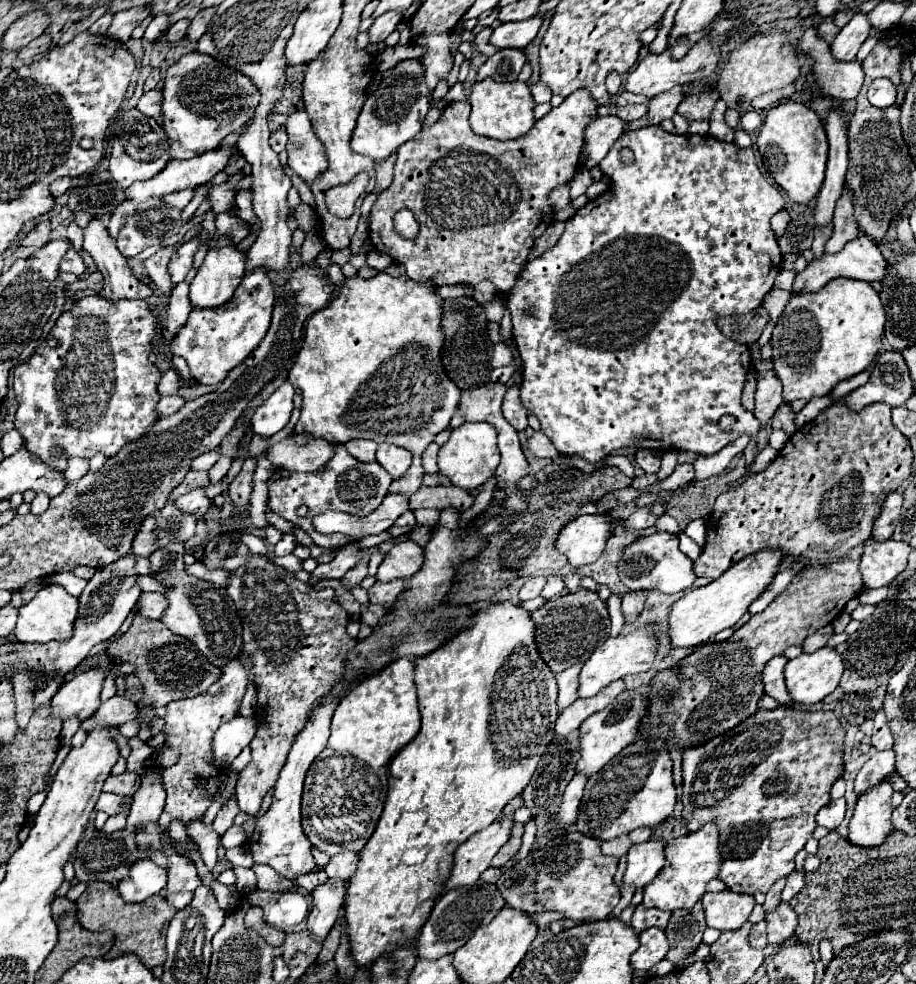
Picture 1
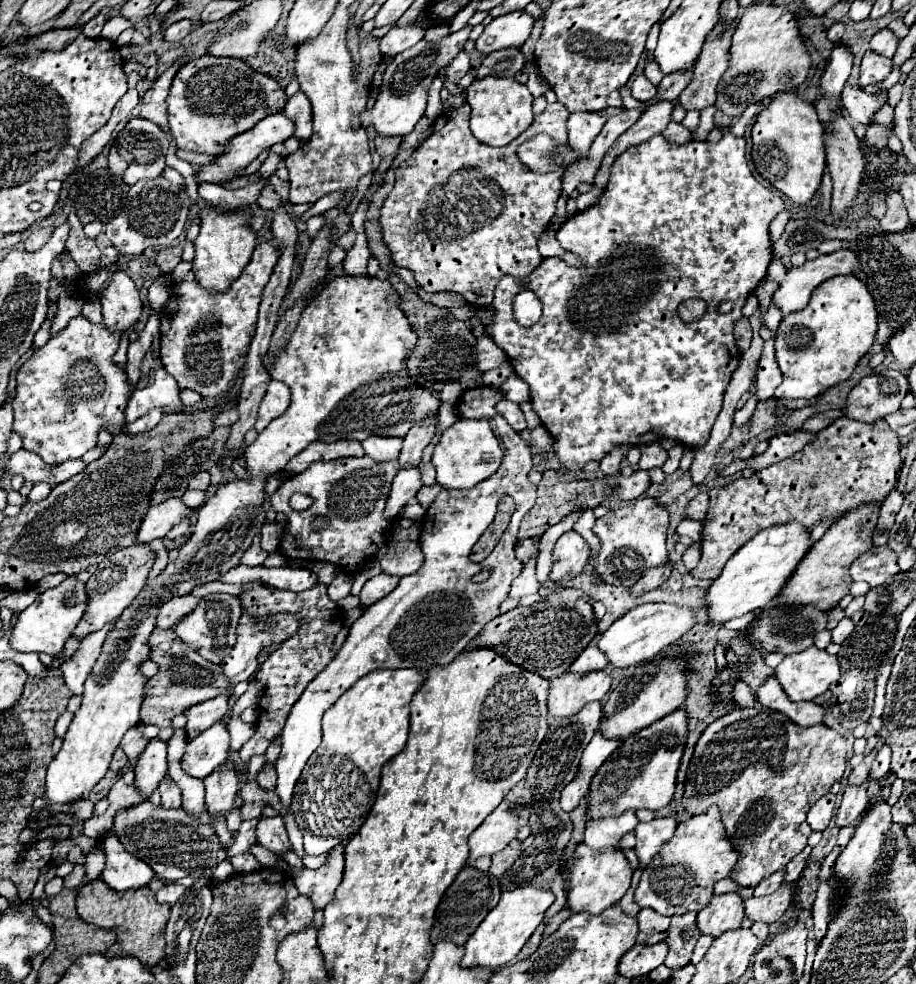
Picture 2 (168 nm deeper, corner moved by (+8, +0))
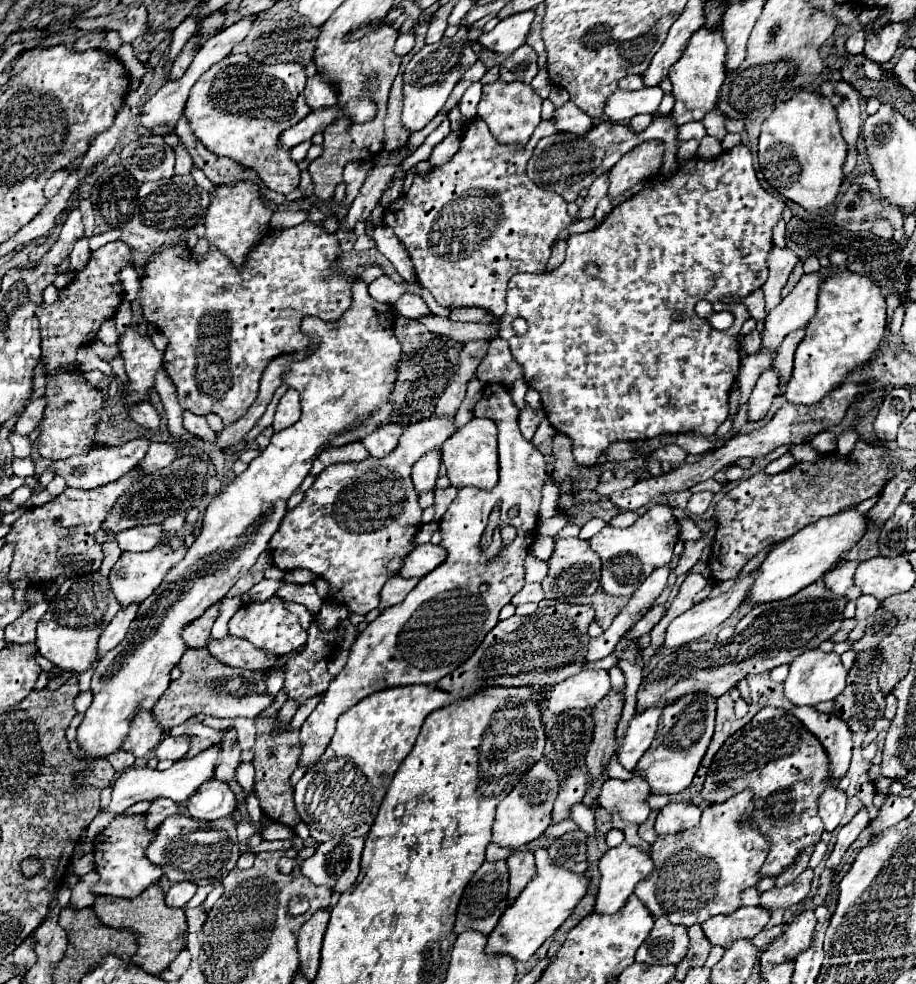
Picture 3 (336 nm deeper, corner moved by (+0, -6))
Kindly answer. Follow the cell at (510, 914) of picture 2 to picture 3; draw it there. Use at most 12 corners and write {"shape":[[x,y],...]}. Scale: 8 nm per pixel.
{"shape":[[534,850],[536,876],[488,936],[526,962],[586,894],[584,874]]}

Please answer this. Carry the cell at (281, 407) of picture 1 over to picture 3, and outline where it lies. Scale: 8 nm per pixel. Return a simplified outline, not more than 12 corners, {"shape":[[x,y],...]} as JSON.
{"shape":[[292,388],[280,398],[274,430],[300,418],[300,394]]}

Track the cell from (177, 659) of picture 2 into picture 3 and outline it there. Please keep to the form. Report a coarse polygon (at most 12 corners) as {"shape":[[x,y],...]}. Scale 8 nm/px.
{"shape":[[186,648],[152,710],[164,732],[196,714],[256,718],[266,676]]}

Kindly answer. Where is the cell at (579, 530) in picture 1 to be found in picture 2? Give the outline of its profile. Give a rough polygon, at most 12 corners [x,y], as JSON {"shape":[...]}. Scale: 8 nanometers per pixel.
{"shape":[[564,532],[552,552],[550,580],[582,574],[590,558],[586,540]]}

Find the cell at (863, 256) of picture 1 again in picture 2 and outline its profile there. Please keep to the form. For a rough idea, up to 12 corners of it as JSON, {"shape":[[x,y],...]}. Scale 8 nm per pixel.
{"shape":[[852,250],[790,268],[772,296],[782,318],[806,308],[812,290],[860,268]]}

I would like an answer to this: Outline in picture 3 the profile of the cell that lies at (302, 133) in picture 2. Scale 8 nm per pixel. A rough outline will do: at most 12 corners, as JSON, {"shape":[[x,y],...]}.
{"shape":[[318,74],[306,82],[310,110],[336,104],[336,90]]}

